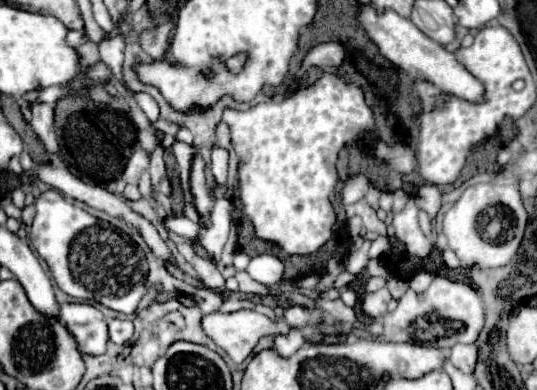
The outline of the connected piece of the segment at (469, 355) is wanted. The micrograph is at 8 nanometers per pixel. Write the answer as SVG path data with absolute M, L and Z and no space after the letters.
M454 344L450 348L450 360L458 370L472 374L476 366L476 344Z

